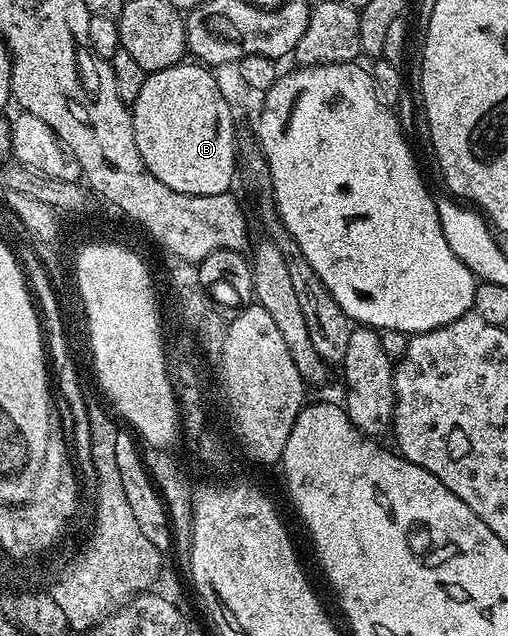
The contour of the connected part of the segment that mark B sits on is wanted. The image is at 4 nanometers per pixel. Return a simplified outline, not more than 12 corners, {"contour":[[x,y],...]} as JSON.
{"contour":[[206,65],[148,73],[130,107],[173,192],[232,189],[231,106]]}

